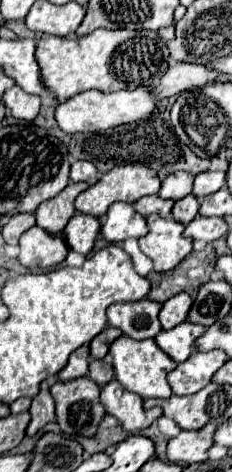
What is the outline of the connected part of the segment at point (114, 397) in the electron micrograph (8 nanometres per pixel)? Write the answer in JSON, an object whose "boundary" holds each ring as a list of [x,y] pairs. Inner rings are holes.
{"boundary":[[[111,380],[107,386],[101,388],[101,404],[105,406],[105,412],[115,416],[125,432],[135,434],[147,426],[151,426],[163,412],[161,408],[143,408],[143,400],[127,392],[117,380]]]}

